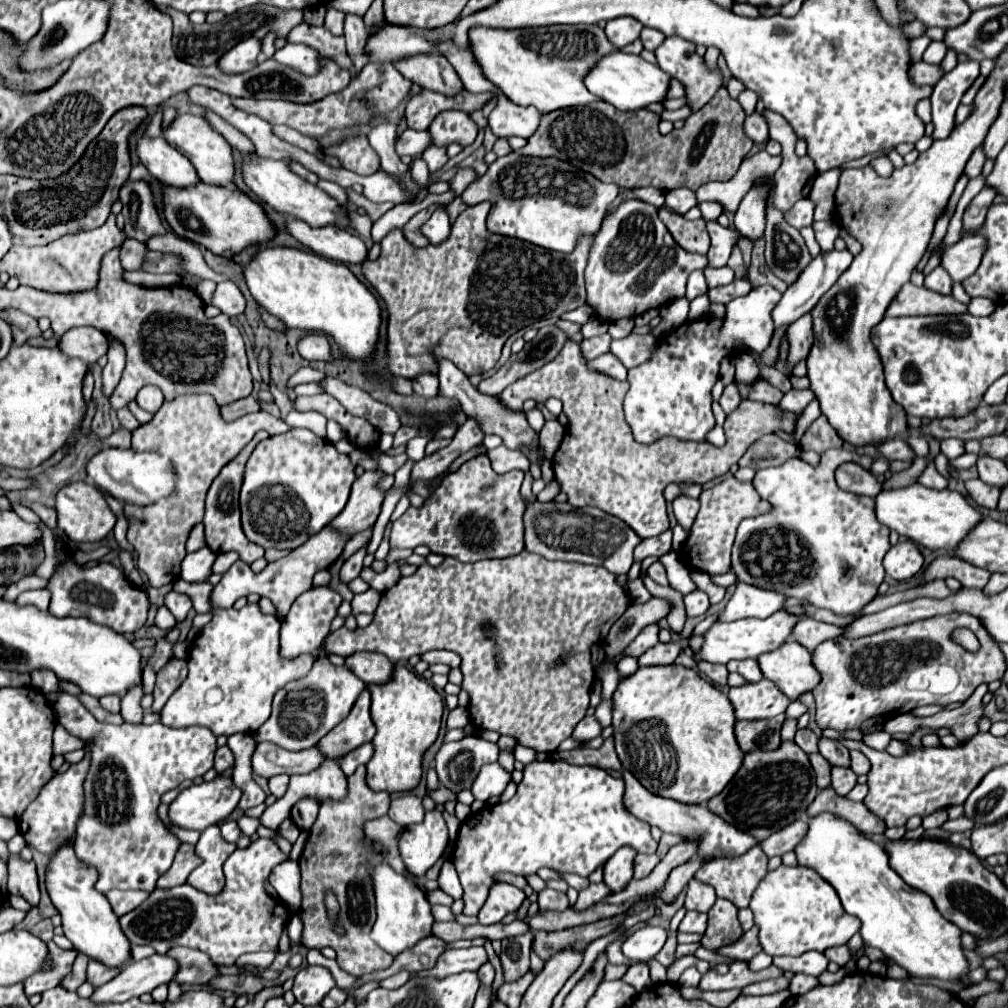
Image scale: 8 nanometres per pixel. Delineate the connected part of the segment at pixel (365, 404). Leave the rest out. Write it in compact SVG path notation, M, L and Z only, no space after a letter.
M328 377L326 381L322 381L322 385L324 385L326 393L330 393L334 399L338 399L346 407L348 413L366 419L380 433L392 433L394 435L398 431L400 419L390 405L372 399L360 387L346 385L344 381L340 381L336 377Z

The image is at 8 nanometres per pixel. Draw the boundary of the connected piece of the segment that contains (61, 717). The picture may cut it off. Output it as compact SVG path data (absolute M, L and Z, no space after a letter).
M32 671L32 687L40 687L42 693L56 693L58 699L54 703L56 721L74 737L80 737L84 745L90 747L90 769L84 779L84 811L76 823L74 851L84 863L94 865L100 873L96 883L100 893L108 893L110 889L138 889L152 893L156 889L156 881L162 873L166 873L172 865L172 859L180 847L180 841L164 827L158 817L160 797L176 789L186 779L202 777L214 763L216 737L208 727L186 727L186 729L170 729L162 723L154 725L106 725L98 723L92 713L70 693L60 689L60 681L52 671Z

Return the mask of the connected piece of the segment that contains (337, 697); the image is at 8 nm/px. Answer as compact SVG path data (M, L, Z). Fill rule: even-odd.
M320 657L316 659L308 677L288 683L284 689L280 689L280 693L276 693L272 715L254 733L254 739L256 743L268 741L288 751L314 747L328 731L332 731L340 721L348 717L354 701L364 691L364 687L366 685L360 683L360 679L356 679L356 675L348 671L348 667L336 667L326 657Z

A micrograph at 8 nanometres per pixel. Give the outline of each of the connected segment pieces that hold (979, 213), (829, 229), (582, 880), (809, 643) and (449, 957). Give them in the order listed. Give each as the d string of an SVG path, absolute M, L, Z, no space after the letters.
M984 187L974 199L972 203L966 207L964 215L962 215L962 231L964 233L976 233L984 221L986 221L986 213L988 213L988 207L992 205L996 193L990 189L990 187Z
M828 219L828 221L818 221L812 225L814 233L816 233L816 241L820 243L822 251L832 251L834 249L834 239L840 233L840 227L836 223L836 219Z
M562 873L562 879L568 883L568 887L576 889L576 891L582 891L584 887L588 887L588 879L586 877L580 877L580 875L570 875L570 873Z
M802 617L796 627L792 629L792 639L796 643L800 643L802 647L806 647L808 651L814 651L816 645L820 645L826 639L836 639L844 633L842 627L830 625L830 623L822 623L810 617Z
M468 947L468 949L450 949L440 955L432 971L414 973L416 977L446 977L460 971L478 971L484 963L488 963L488 955L484 947Z

